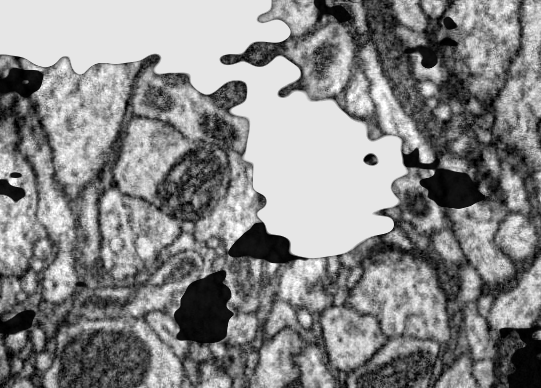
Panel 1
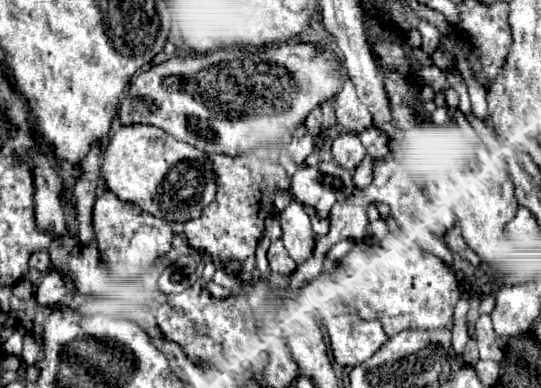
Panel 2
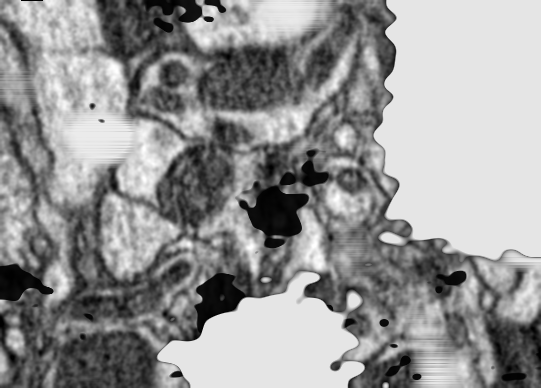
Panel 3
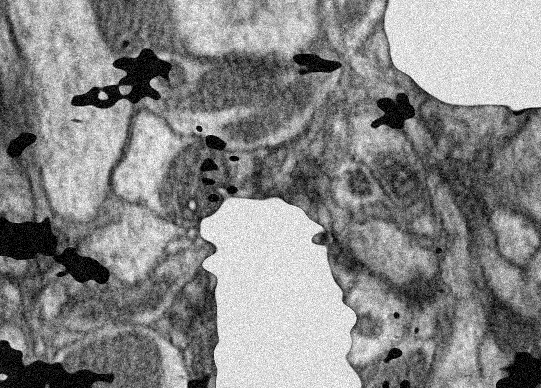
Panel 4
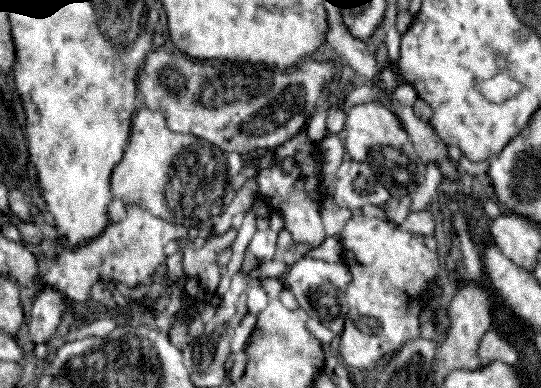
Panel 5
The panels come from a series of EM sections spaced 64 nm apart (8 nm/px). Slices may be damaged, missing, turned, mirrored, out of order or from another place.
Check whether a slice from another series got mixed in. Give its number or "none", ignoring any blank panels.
none

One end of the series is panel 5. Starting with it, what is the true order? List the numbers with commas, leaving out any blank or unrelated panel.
5, 4, 3, 1, 2

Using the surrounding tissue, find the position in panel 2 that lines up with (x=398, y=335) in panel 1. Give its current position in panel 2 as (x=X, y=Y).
(x=405, y=328)

